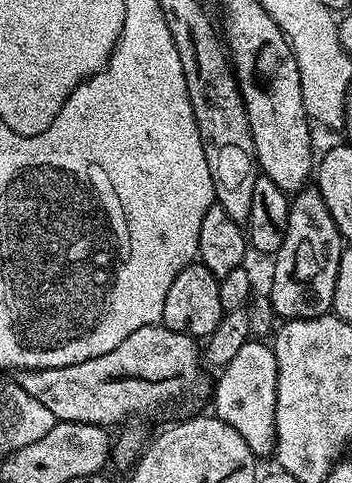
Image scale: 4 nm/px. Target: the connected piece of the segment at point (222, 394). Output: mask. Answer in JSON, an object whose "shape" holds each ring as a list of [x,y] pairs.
{"shape":[[[251,340],[228,360],[228,364],[221,367],[218,383],[214,386],[214,410],[213,413],[220,420],[224,420],[236,432],[240,432],[244,444],[252,448],[255,459],[271,457],[274,454],[274,445],[276,444],[276,384],[278,383],[278,365],[274,355],[273,345],[267,344],[262,340]]]}

